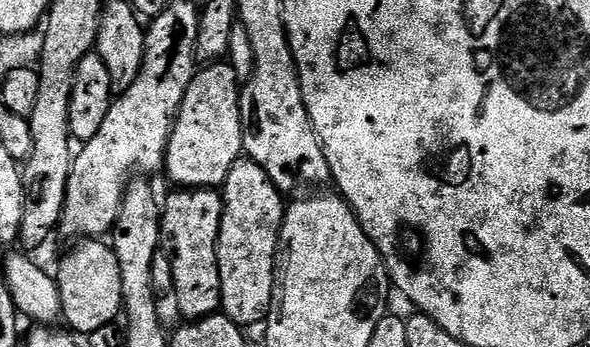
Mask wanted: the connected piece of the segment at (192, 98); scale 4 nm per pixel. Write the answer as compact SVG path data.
M217 60L197 69L192 82L186 88L180 111L168 137L168 147L164 153L163 169L168 170L168 178L180 188L220 188L223 187L230 168L239 162L244 149L244 129L240 123L240 86L236 82L236 70L227 66L227 61Z

